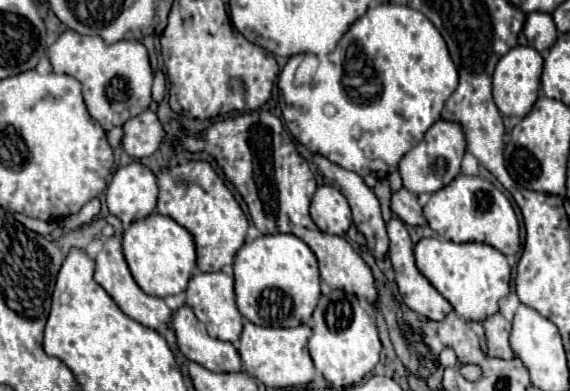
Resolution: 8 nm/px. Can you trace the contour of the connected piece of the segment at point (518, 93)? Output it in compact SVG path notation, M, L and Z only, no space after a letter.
M517 45L499 59L495 73L493 73L493 99L503 115L525 117L531 111L539 95L541 71L543 71L543 57L533 47Z

